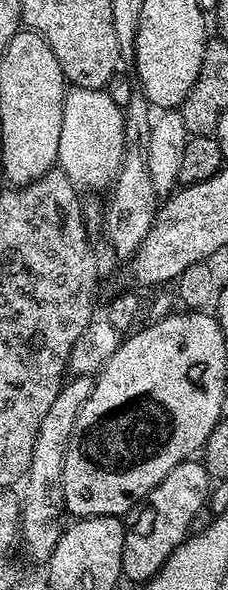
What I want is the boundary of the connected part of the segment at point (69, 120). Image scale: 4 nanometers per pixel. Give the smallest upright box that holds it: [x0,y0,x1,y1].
[57,88,125,190]

